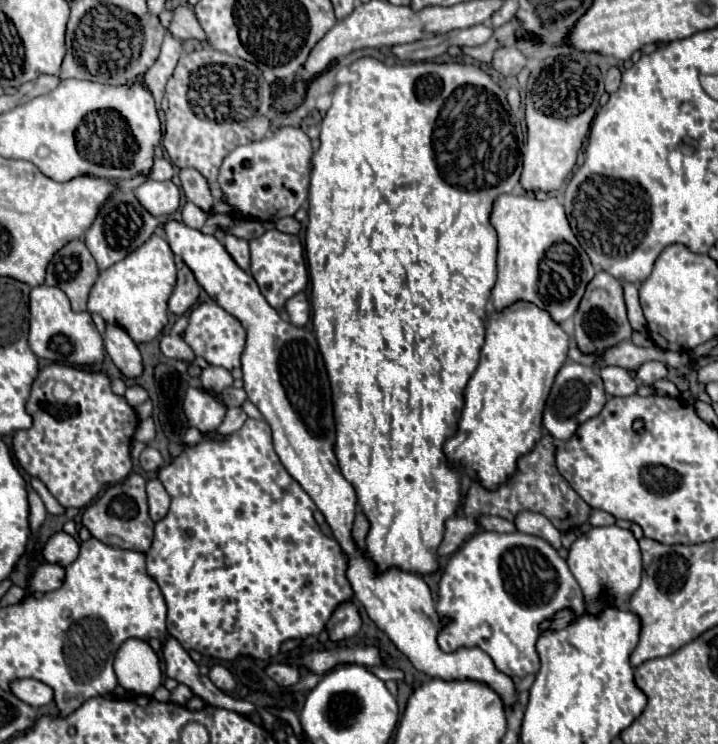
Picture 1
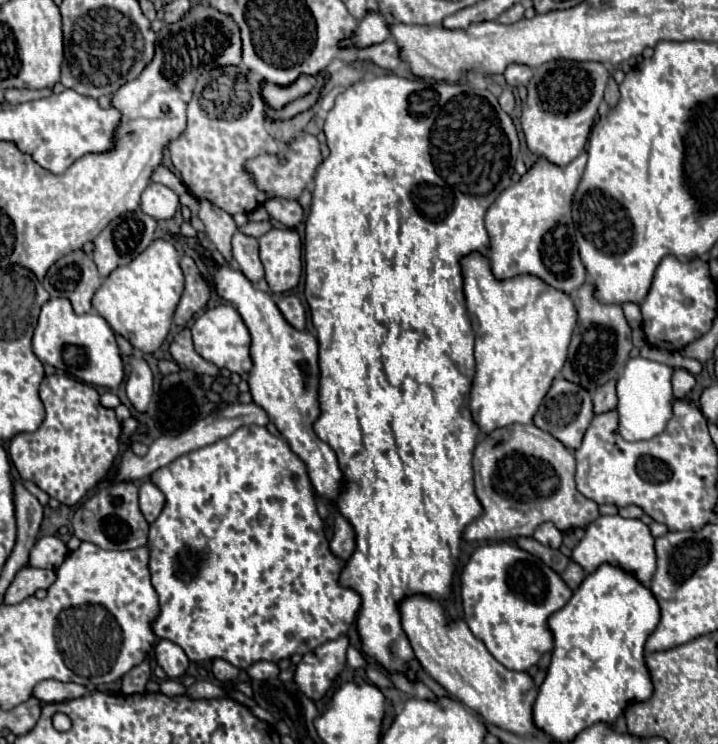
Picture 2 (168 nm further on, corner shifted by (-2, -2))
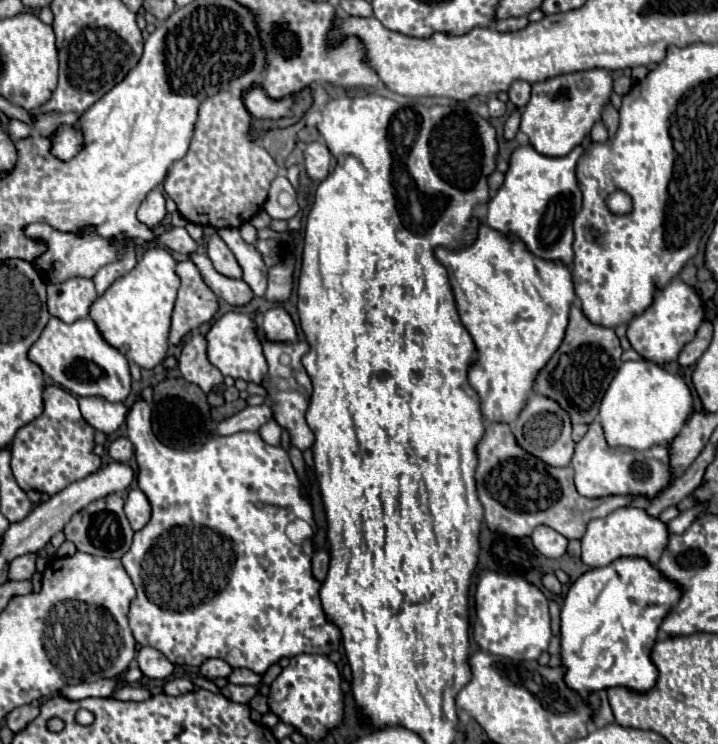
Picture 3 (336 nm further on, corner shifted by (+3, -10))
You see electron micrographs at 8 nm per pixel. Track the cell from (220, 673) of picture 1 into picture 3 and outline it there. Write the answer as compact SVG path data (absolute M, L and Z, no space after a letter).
M210 658L210 660L206 660L202 666L200 666L200 672L206 676L206 678L210 678L210 680L216 680L216 678L228 678L230 676L230 666L224 662L224 660L220 660L220 658Z

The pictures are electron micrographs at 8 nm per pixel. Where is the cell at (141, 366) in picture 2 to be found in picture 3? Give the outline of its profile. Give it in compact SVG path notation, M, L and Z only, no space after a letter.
M138 400L130 408L128 418L126 418L128 438L134 444L134 454L136 454L136 462L138 462L138 474L136 474L138 488L146 494L146 498L152 506L150 522L142 530L134 532L132 546L122 556L122 564L136 586L136 598L130 602L130 612L128 612L130 628L132 628L136 642L140 646L152 646L152 648L160 650L172 664L200 666L208 658L222 658L232 668L248 668L256 674L264 674L272 664L276 664L284 656L292 658L298 654L330 654L330 652L338 650L340 630L332 622L326 620L326 614L324 614L324 610L320 606L320 598L318 598L320 582L310 574L312 540L304 540L302 544L292 544L290 538L286 536L286 526L296 518L302 518L308 524L314 524L312 506L300 494L300 488L298 488L300 480L292 468L288 452L282 446L270 446L266 442L262 444L262 438L256 432L236 432L232 436L216 436L216 438L208 440L196 452L178 452L178 450L172 450L172 448L164 446L162 442L158 442L158 438L152 434L150 414L152 414L150 406L144 400Z

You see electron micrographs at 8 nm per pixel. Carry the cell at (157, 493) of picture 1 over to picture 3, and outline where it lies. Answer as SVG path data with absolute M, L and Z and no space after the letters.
M132 488L124 502L124 512L130 520L132 530L140 530L150 520L150 502L140 488Z

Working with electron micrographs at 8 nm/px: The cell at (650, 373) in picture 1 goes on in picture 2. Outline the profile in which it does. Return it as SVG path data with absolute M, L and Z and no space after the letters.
M631 358L617 380L617 412L619 412L619 434L627 442L651 440L665 430L667 420L671 418L671 374L673 368L661 362L653 362L647 358Z

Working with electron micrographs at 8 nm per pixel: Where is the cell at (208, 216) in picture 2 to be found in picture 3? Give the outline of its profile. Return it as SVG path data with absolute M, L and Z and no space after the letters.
M204 228L204 232L210 234L210 242L208 242L208 258L212 260L214 268L228 278L242 278L242 268L238 264L238 260L234 258L232 250L222 242L222 238L218 238L214 228Z

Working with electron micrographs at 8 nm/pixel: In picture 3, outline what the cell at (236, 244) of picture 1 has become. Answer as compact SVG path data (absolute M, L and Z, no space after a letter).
M220 228L218 236L226 242L226 246L234 252L236 260L240 262L244 276L242 280L252 288L256 296L264 296L266 292L266 278L268 278L268 266L264 264L260 252L256 246L246 244L242 236L238 234L238 228Z

